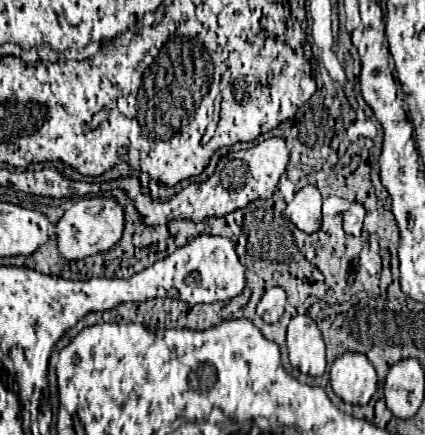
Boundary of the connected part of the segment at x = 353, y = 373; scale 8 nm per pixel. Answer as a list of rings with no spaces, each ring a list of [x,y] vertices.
[[[345,352],[337,356],[329,368],[333,392],[349,404],[367,404],[377,390],[377,374],[359,352]]]

